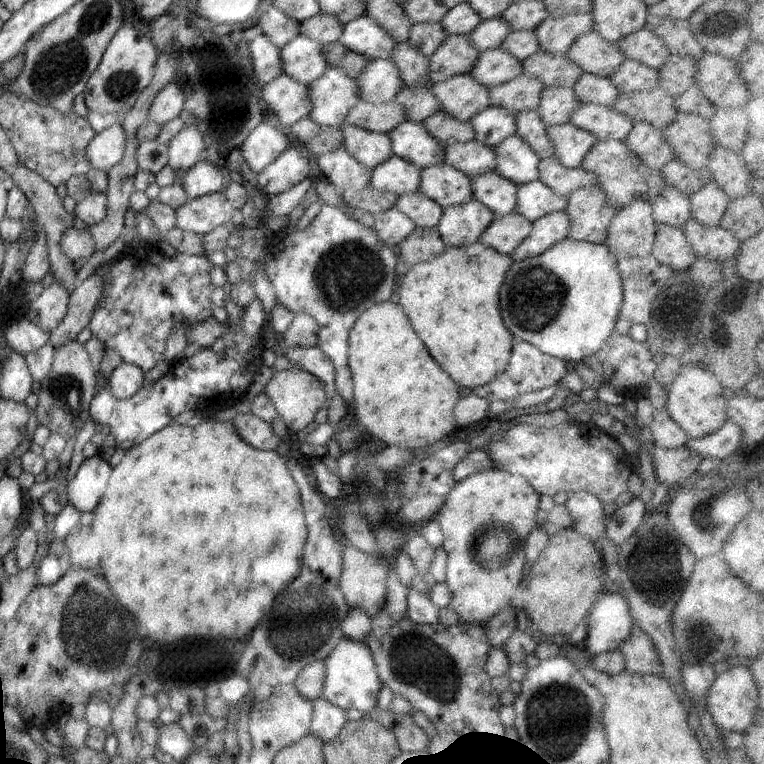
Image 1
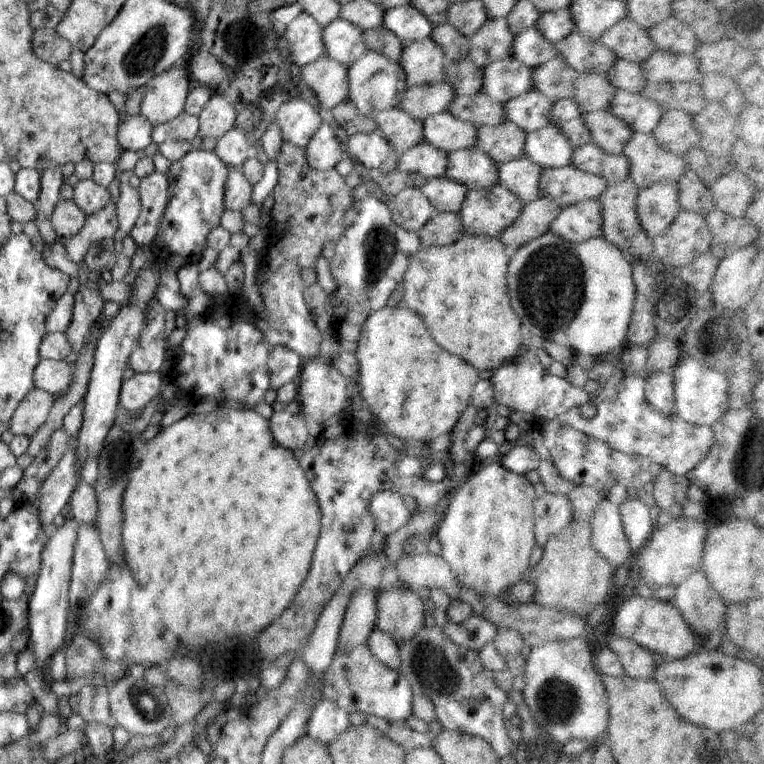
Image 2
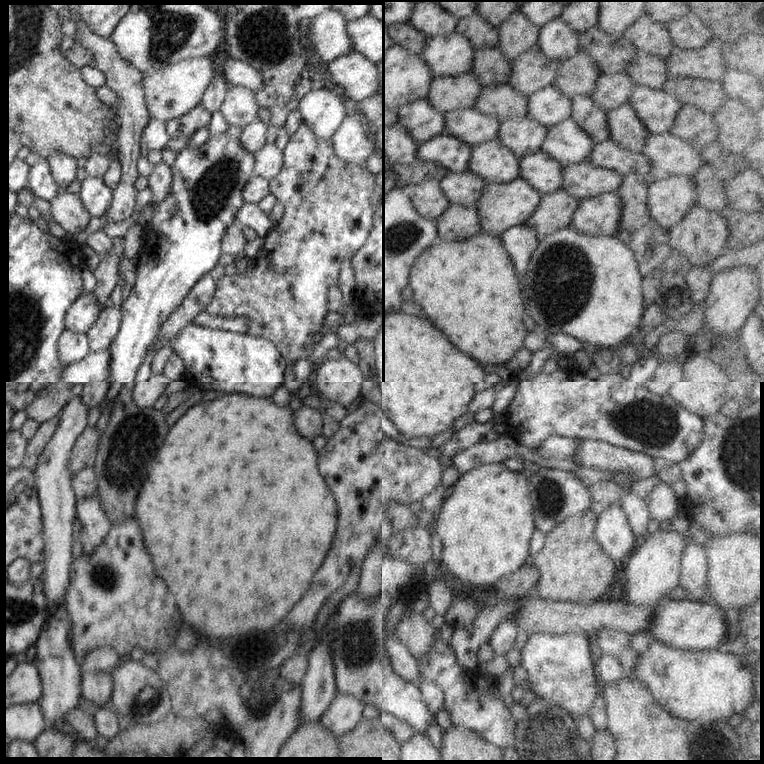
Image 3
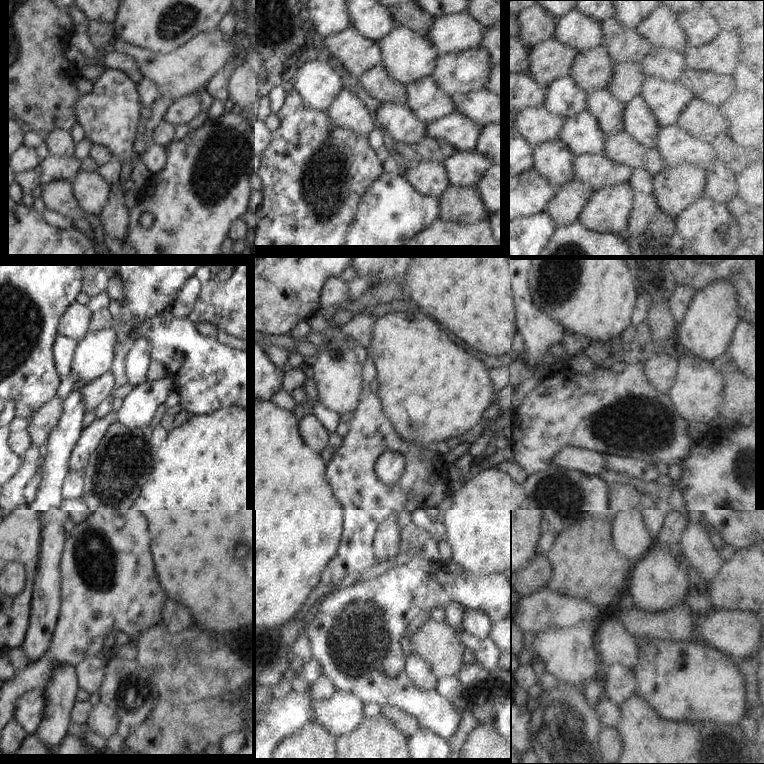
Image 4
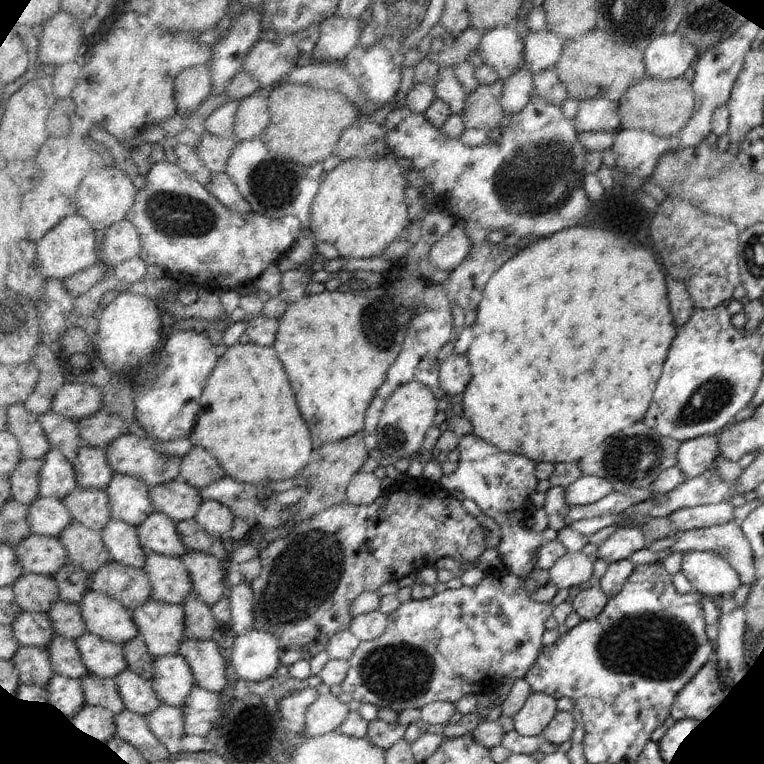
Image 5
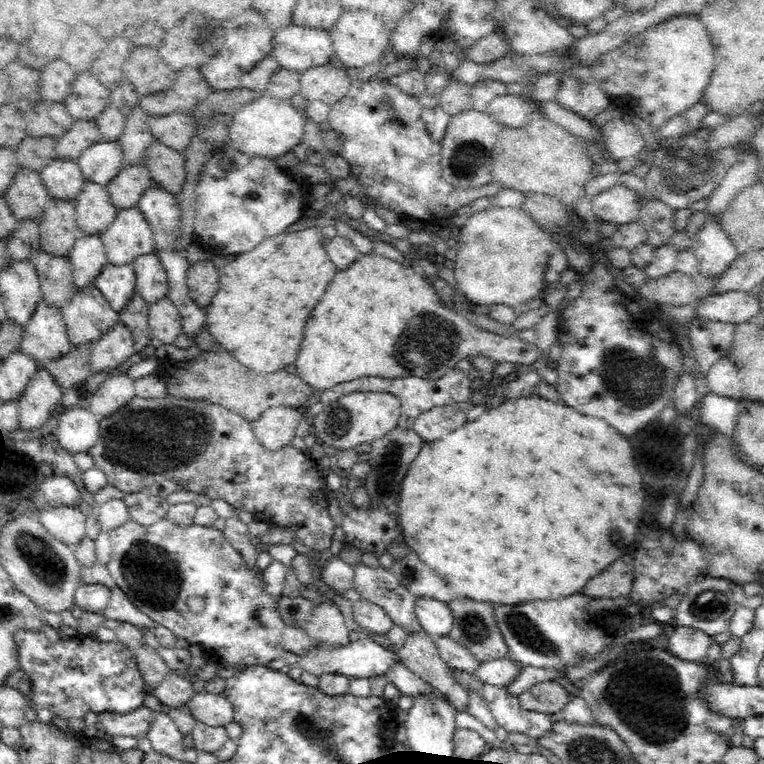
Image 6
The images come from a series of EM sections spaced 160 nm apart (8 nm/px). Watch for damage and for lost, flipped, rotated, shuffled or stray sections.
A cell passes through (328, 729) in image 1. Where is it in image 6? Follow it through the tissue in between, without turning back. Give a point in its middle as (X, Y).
(723, 378)

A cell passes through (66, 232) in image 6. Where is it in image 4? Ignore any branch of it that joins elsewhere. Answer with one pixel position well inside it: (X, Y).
(518, 91)

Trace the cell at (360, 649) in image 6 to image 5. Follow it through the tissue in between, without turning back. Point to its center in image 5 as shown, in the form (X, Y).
(622, 543)

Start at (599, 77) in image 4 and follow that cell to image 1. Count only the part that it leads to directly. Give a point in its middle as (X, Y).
(522, 95)

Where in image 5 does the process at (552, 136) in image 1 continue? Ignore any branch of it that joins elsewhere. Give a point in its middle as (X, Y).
(2, 450)

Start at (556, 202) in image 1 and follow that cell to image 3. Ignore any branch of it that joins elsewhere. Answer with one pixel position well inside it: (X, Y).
(582, 181)

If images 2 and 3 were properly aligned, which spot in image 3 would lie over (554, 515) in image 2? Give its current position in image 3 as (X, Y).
(550, 510)

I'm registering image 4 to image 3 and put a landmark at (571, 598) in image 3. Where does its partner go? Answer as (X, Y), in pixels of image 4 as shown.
(577, 601)

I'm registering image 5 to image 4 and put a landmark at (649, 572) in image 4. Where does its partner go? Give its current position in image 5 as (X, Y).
(265, 77)

